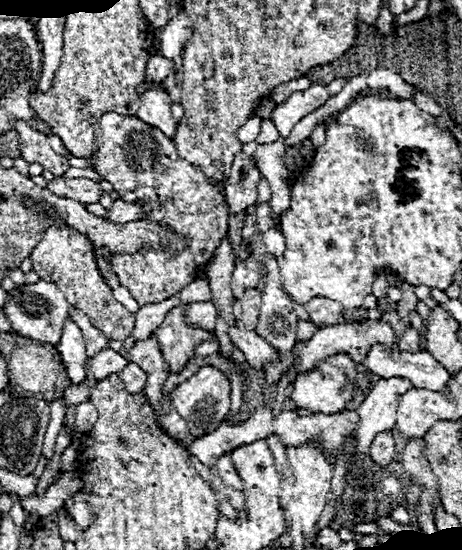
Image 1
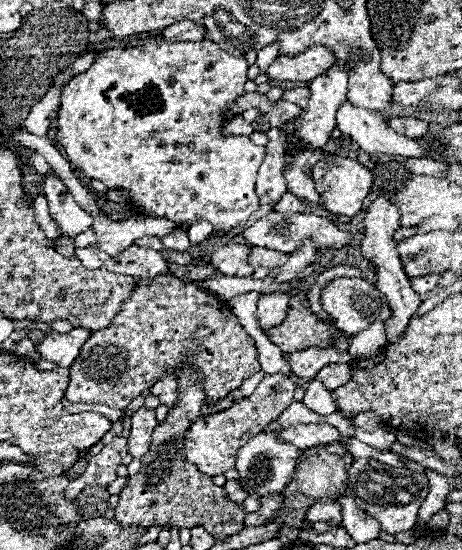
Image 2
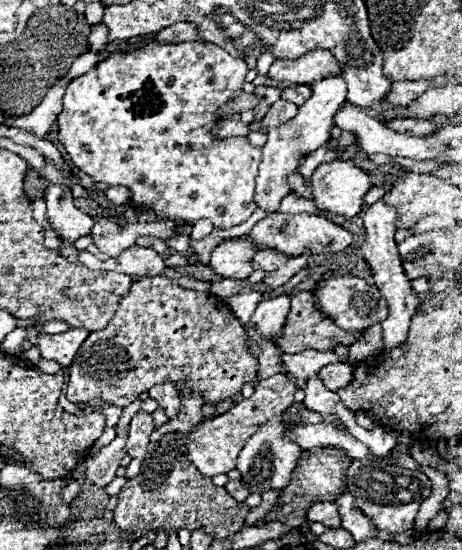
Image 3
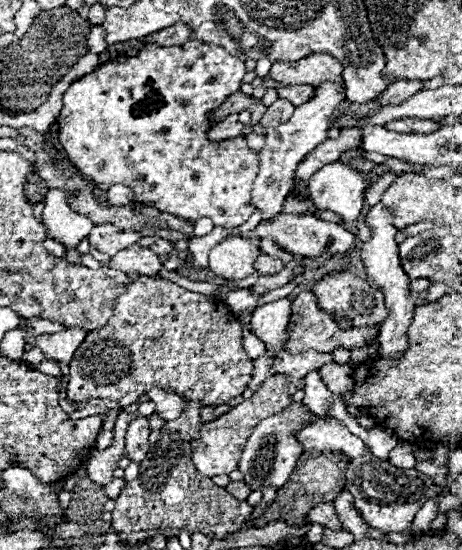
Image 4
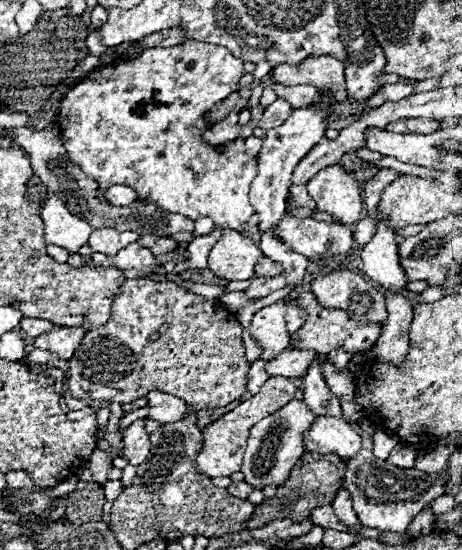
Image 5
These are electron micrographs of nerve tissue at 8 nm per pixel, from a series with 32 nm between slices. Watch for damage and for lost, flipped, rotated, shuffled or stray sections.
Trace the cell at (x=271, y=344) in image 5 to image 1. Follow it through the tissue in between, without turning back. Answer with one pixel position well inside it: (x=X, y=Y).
(x=203, y=313)

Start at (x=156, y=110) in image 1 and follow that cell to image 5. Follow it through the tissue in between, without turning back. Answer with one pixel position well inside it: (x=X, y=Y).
(x=63, y=342)

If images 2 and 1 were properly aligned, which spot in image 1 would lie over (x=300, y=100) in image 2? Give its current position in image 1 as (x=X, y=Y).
(x=407, y=341)

